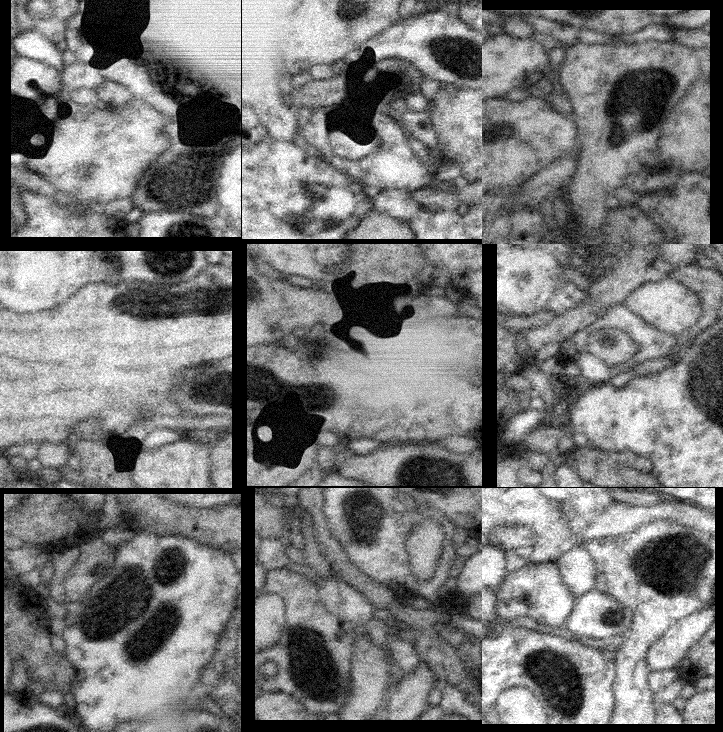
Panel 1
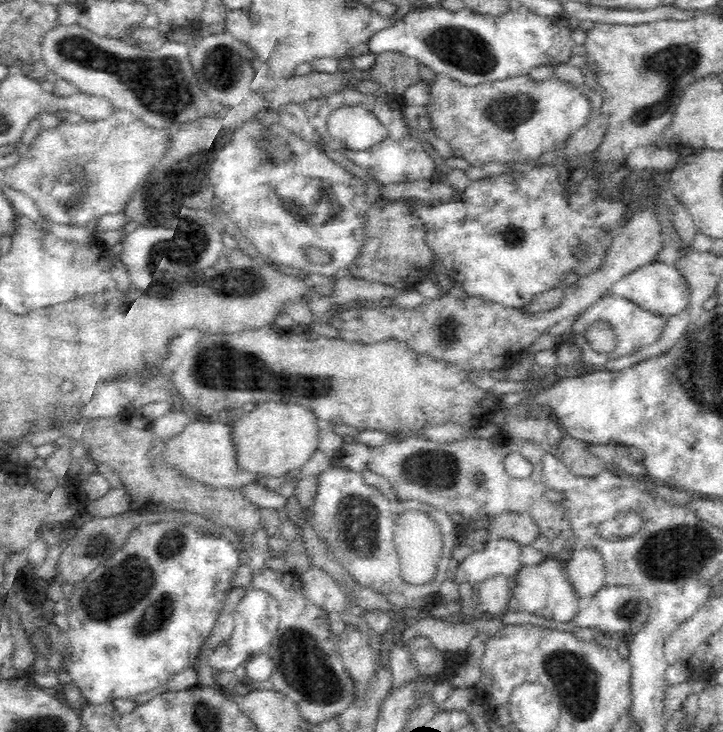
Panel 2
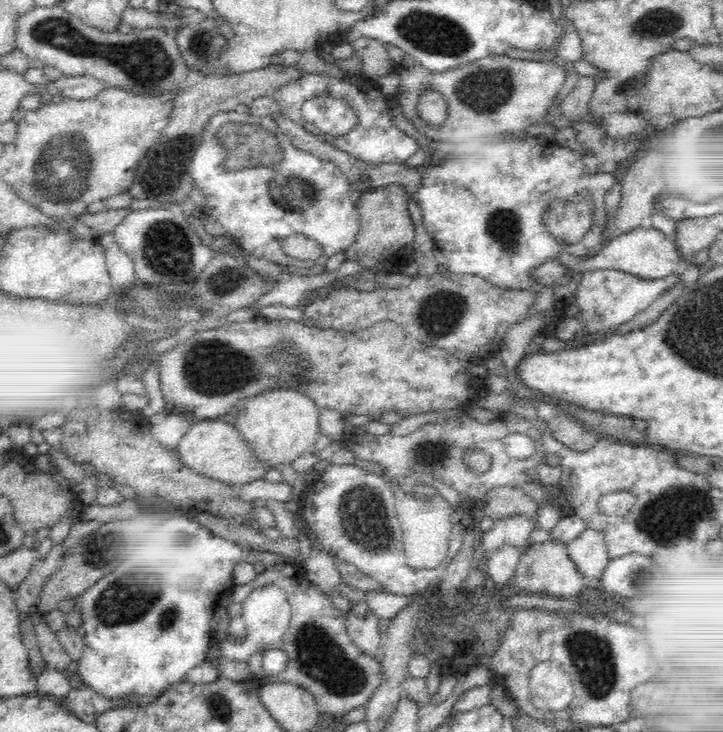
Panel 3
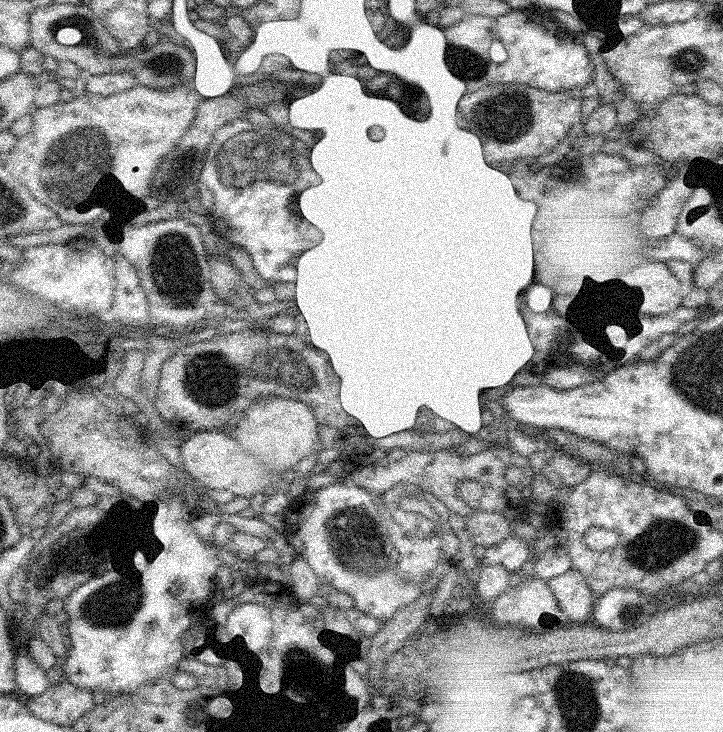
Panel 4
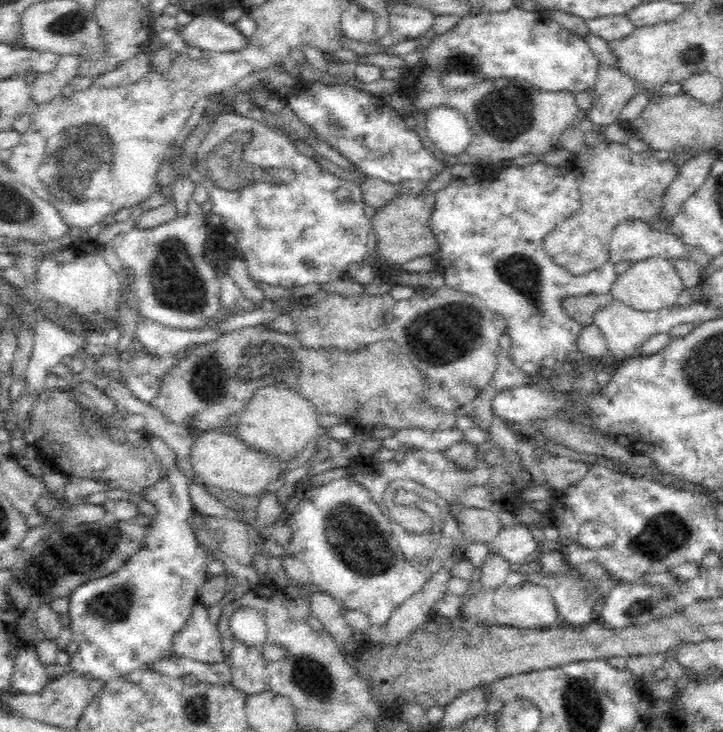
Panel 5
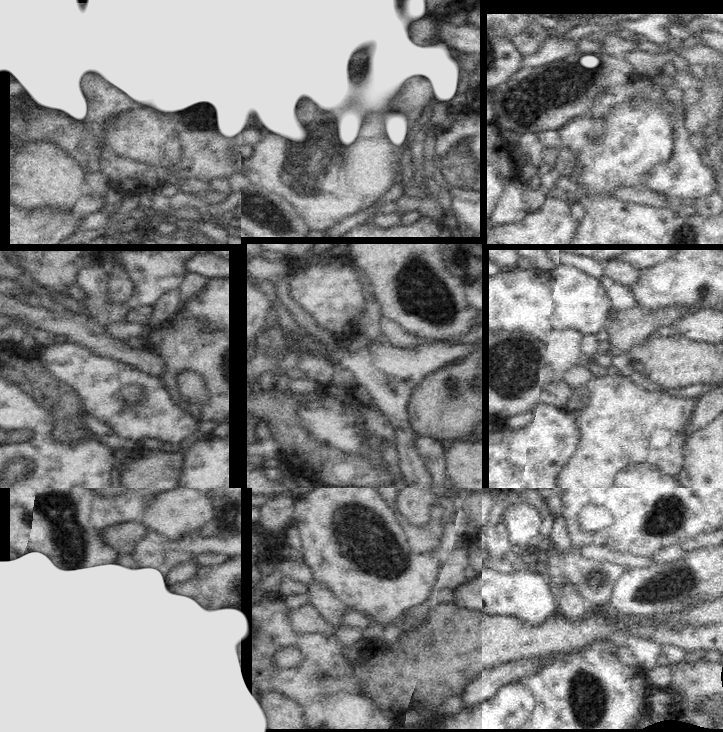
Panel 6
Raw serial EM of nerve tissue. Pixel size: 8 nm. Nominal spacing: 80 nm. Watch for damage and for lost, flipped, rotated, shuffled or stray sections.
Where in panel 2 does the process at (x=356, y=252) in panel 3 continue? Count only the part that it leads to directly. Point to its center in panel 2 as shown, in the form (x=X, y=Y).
(x=397, y=254)

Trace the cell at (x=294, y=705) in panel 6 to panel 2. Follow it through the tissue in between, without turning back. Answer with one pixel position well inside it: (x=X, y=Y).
(x=279, y=722)

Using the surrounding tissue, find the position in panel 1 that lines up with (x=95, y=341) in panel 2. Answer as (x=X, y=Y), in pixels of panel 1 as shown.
(x=91, y=337)

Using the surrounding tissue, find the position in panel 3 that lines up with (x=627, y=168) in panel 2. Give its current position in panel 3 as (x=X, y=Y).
(x=608, y=141)

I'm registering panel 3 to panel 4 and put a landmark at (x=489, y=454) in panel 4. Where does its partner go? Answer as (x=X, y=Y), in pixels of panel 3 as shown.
(x=493, y=424)

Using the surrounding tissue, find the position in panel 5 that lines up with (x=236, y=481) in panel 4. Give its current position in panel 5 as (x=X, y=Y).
(x=236, y=481)

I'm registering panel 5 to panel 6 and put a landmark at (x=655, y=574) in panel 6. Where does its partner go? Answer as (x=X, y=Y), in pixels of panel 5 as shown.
(x=654, y=586)

